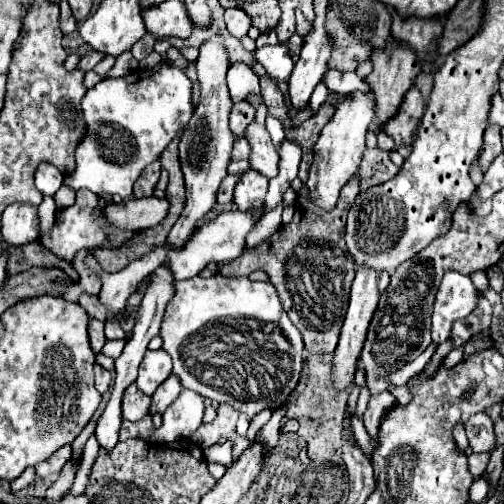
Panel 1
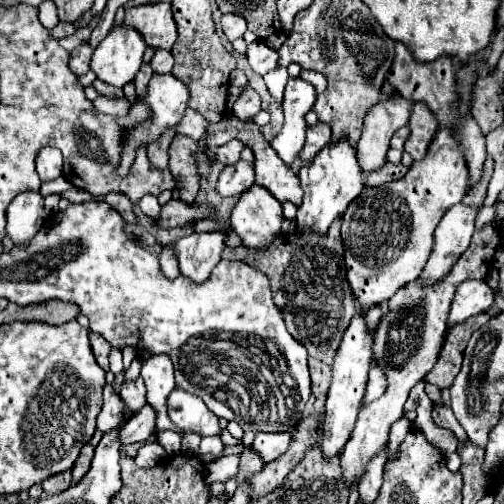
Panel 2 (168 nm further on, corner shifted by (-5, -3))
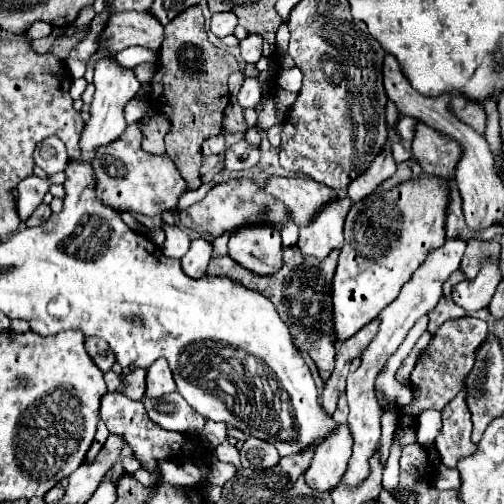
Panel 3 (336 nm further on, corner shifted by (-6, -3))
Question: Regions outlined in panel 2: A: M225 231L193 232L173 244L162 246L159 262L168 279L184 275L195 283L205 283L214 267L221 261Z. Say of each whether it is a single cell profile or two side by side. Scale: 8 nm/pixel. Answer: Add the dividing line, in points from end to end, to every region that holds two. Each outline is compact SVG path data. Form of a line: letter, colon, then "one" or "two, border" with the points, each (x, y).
A: two, border (173, 244), (174, 256), (177, 259), (178, 270), (181, 273)

